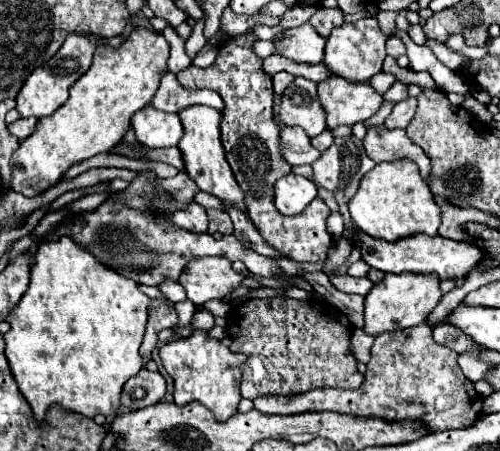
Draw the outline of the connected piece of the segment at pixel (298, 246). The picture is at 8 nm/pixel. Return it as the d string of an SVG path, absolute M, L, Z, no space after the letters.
M249 33L239 35L233 43L221 43L219 57L211 67L201 69L191 65L177 73L177 79L187 89L213 89L225 101L221 141L227 153L227 163L231 165L235 179L245 193L247 215L265 243L293 261L317 263L327 257L333 243L331 235L327 233L327 217L331 211L319 197L311 201L303 213L293 217L281 215L273 203L273 187L277 179L291 173L291 165L285 163L281 155L279 127L273 121L273 83L261 69L261 57L253 55L253 43L255 37Z

